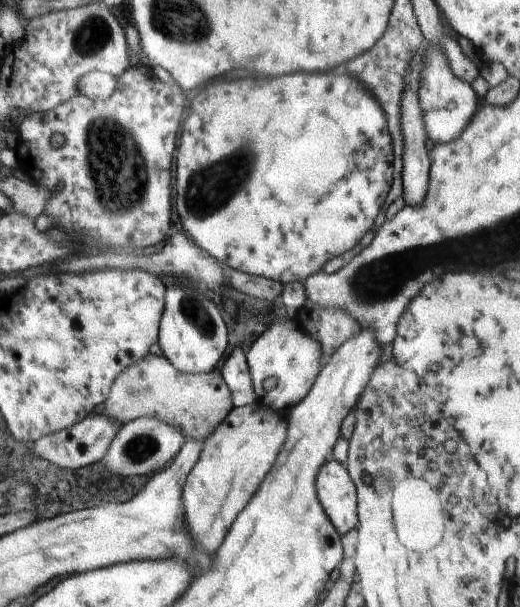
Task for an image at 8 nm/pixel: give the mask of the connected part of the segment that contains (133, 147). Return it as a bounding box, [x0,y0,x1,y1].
[17,65,187,248]

